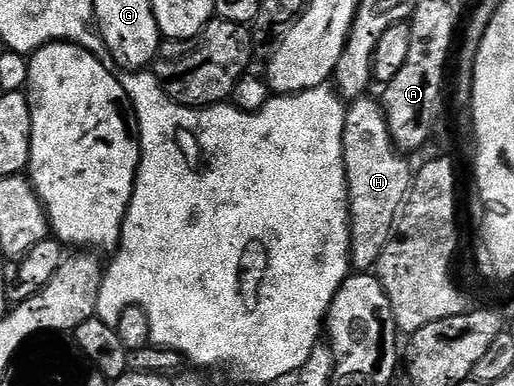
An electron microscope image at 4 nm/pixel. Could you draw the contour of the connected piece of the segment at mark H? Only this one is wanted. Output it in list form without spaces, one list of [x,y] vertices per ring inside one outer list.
[[[372,96],[360,97],[357,101],[348,102],[345,111],[345,126],[343,127],[343,159],[345,160],[345,178],[349,188],[349,260],[352,268],[357,271],[376,270],[379,255],[383,255],[383,247],[387,247],[393,236],[393,224],[405,196],[413,185],[414,170],[404,156],[393,144],[385,110],[380,100],[372,101]]]

